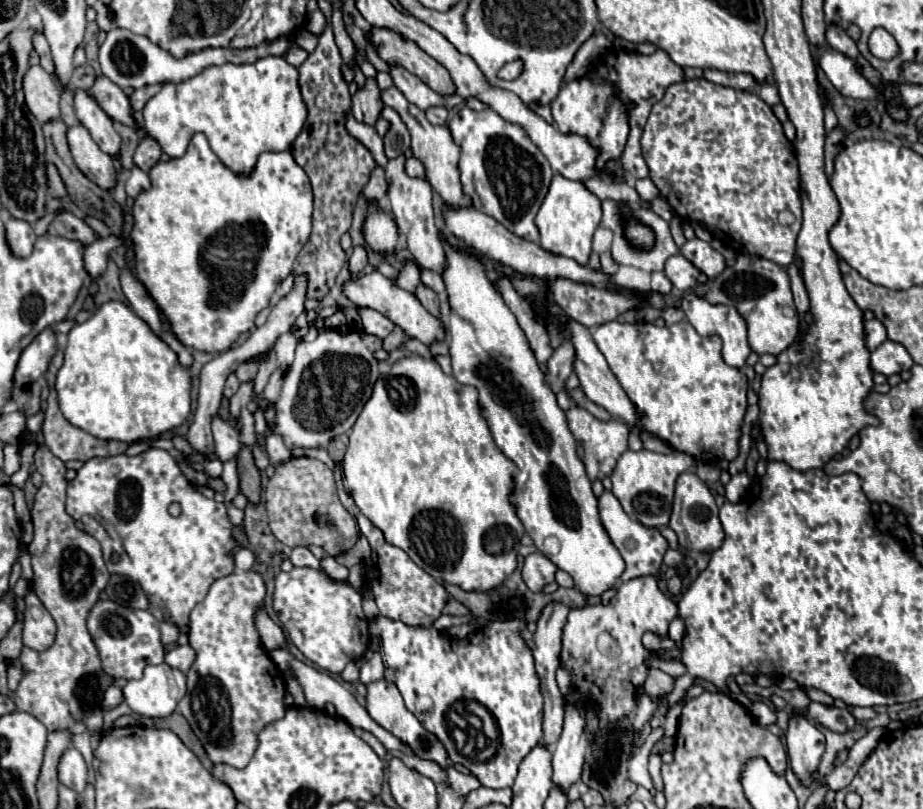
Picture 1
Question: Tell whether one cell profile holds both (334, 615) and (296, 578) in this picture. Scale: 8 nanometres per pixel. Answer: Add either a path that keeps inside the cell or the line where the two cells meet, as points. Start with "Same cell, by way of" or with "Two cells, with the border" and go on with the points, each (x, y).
Same cell, by way of (302, 591)

